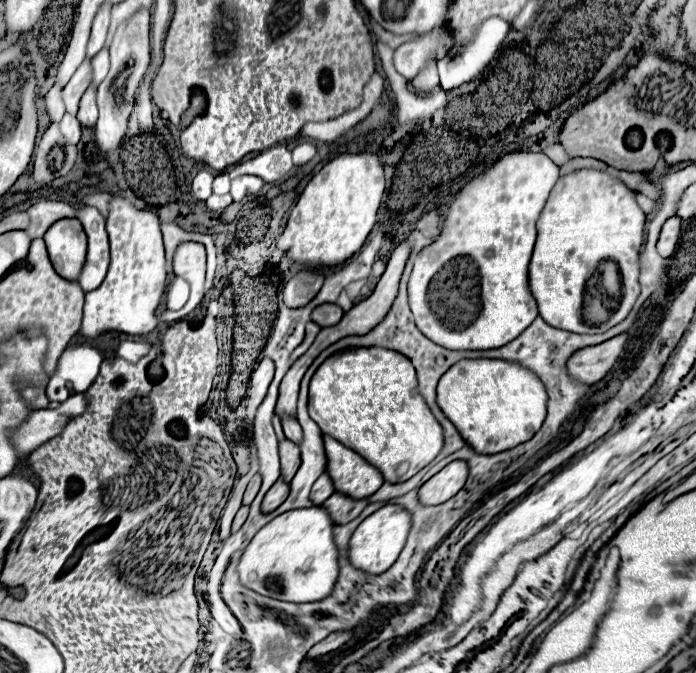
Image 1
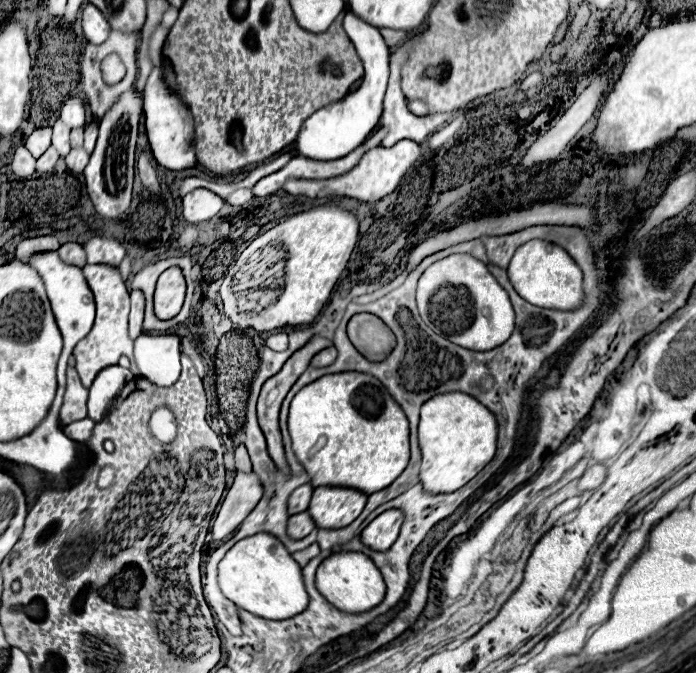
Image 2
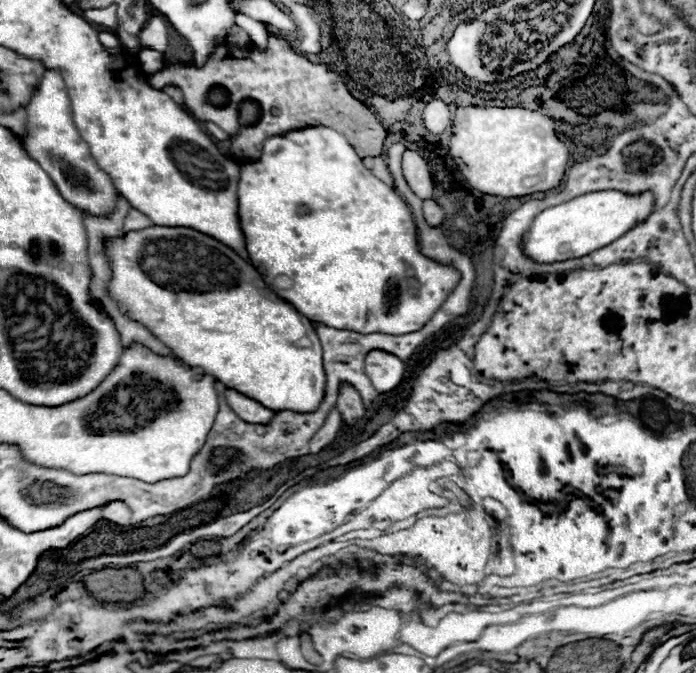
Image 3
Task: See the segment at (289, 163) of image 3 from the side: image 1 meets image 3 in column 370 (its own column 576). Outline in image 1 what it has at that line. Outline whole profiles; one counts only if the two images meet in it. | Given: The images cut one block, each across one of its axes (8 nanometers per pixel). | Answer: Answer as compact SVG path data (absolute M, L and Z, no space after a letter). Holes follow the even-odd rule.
M580 170L562 176L538 220L536 248L530 260L530 292L538 302L540 316L554 328L576 334L600 334L622 322L638 294L638 252L644 242L646 214L638 208L632 190L600 170ZM602 260L612 260L622 276L622 302L608 320L588 324L582 316L582 298L588 278Z

